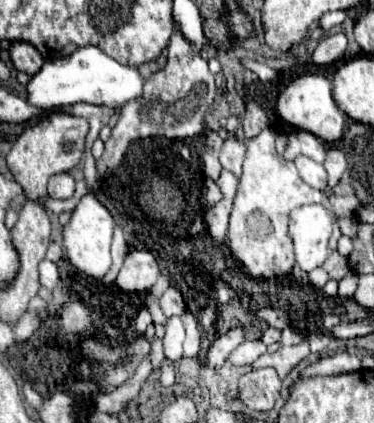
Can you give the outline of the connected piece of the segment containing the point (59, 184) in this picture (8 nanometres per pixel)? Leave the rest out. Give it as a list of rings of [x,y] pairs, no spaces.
[[[59,173],[49,179],[49,197],[69,199],[75,191],[75,179],[69,173]]]

